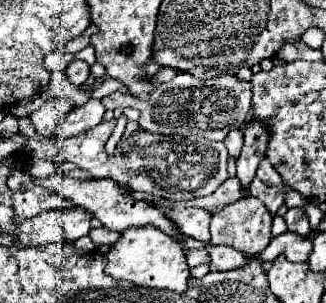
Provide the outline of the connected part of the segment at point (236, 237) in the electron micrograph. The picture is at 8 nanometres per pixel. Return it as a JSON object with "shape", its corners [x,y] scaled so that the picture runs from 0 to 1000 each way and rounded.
{"shape":[[[748,650],[650,710],[650,743],[644,743],[650,802],[656,809],[712,809],[742,835],[767,835],[767,842],[791,848],[834,789],[834,762],[828,762],[834,723],[840,723],[834,703],[810,683],[804,663],[791,663],[779,650]]]}

